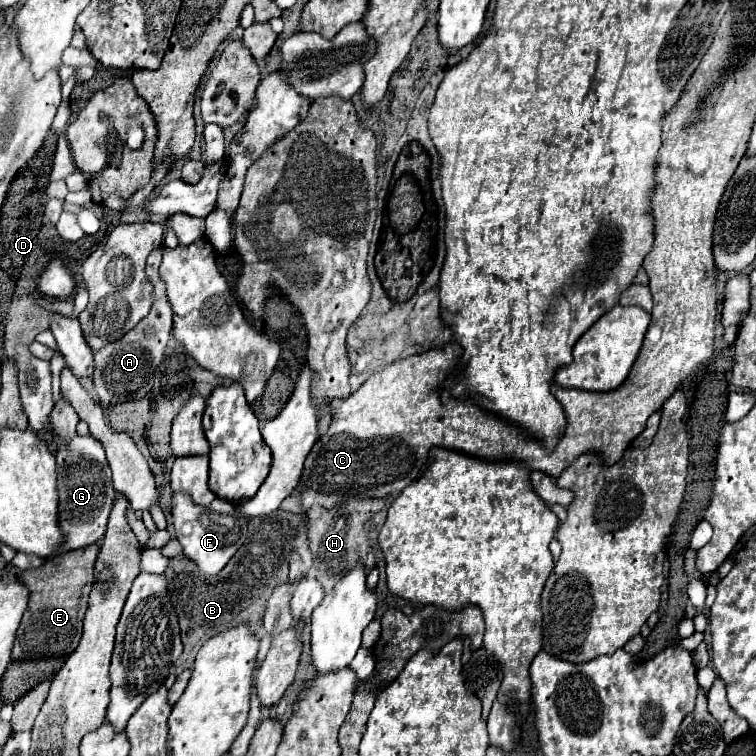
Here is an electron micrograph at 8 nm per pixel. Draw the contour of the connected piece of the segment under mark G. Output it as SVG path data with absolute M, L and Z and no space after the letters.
M76 435L68 445L56 449L56 473L58 473L58 493L60 493L60 527L64 531L62 551L82 549L98 543L108 525L108 517L114 503L114 485L110 465L106 461L106 451L100 441L92 435Z

